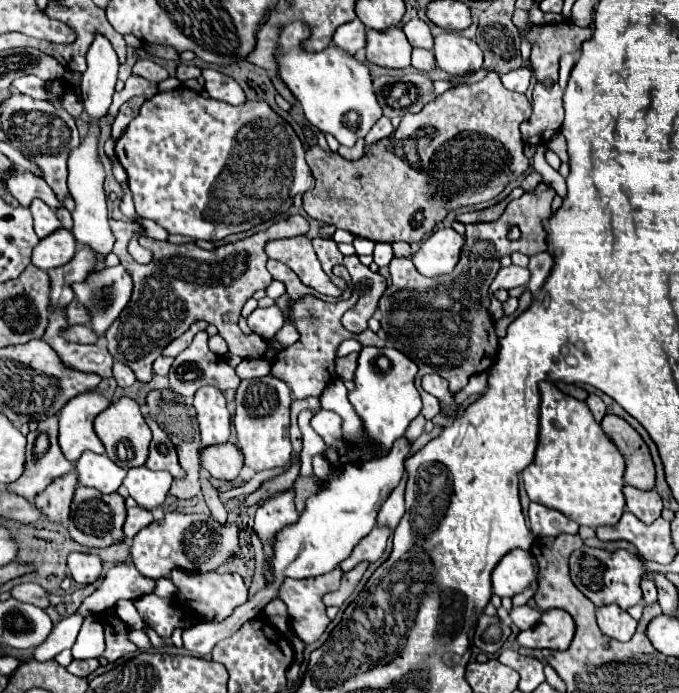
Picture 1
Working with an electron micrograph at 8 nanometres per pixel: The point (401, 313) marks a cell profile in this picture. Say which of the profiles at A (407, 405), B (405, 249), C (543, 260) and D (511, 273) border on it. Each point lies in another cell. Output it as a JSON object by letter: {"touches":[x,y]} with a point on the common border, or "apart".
{"A":{"touches":[406,355]},"B":{"touches":[402,257]},"C":{"touches":[537,253]},"D":{"touches":[489,284]}}

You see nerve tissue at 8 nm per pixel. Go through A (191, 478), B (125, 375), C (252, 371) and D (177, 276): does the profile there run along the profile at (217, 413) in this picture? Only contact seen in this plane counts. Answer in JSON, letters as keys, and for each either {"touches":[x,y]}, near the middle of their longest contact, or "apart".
{"A":{"touches":[197,422]},"B":"apart","C":"apart","D":"apart"}

